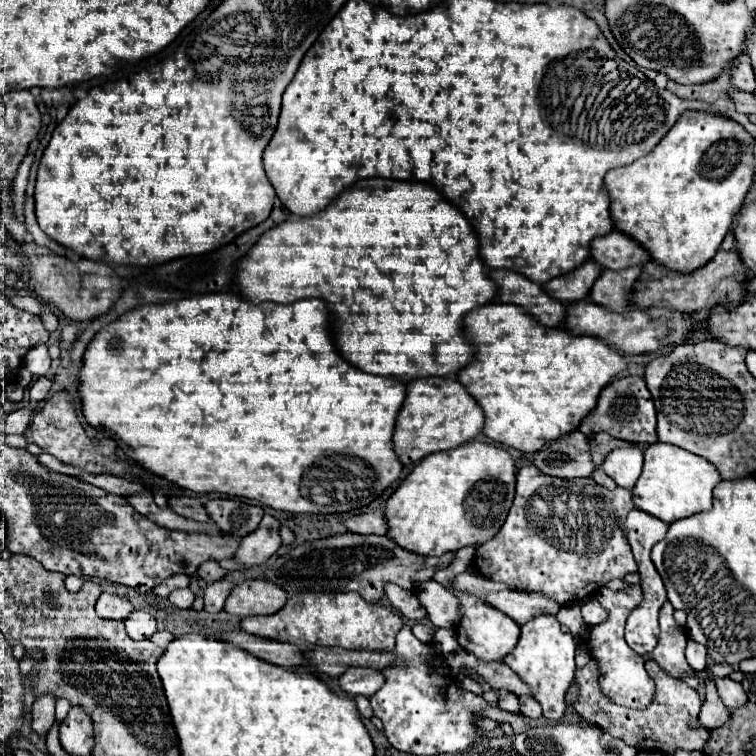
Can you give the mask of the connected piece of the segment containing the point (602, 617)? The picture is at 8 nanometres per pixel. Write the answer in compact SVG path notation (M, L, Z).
M587 597L587 601L581 601L581 611L587 625L599 625L607 621L607 611L599 605L595 597Z

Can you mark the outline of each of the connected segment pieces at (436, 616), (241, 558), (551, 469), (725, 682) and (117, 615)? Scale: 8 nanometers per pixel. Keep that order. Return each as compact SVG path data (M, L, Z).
M427 581L419 585L417 597L427 611L427 619L435 627L449 627L455 629L459 623L459 601L453 593L449 593L437 581Z
M265 515L261 525L259 525L259 529L241 539L239 553L233 559L237 563L245 565L245 567L253 567L253 565L265 563L281 547L279 527L281 527L281 523L275 517Z
M579 429L561 435L537 451L533 465L545 475L561 479L589 477L595 469L587 437Z
M715 677L715 685L717 685L717 693L719 693L721 701L727 707L739 707L739 705L745 705L747 703L747 695L745 695L741 683L735 683L729 677L725 677L725 679Z
M103 593L97 601L97 615L101 619L113 619L113 621L125 621L129 617L129 613L133 611L133 605L119 595L109 595Z

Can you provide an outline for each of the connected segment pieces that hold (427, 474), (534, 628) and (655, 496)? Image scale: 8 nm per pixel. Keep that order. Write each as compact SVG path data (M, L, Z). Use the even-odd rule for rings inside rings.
M471 441L449 451L429 455L415 465L415 469L385 501L385 521L389 527L387 535L399 547L417 555L439 557L447 551L459 551L469 545L479 547L491 541L495 533L499 533L513 503L513 495L515 495L515 463L511 455L505 449L495 447L491 443Z
M541 615L525 623L521 627L519 643L503 659L503 663L509 665L519 675L519 679L527 683L535 701L539 701L543 707L543 717L553 721L563 717L567 709L565 695L575 677L575 639L571 639L571 633L561 631L561 625L553 615Z
M653 443L643 453L643 473L631 491L637 509L643 509L645 513L665 521L667 525L677 519L685 519L699 511L711 509L711 491L721 481L715 465L707 463L703 457L667 443Z

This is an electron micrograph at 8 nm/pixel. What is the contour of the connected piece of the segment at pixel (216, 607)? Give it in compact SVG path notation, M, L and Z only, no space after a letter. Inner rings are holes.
M227 579L211 583L205 591L205 611L209 611L209 613L221 611L223 605L225 605L225 599L231 593L231 589L233 589L233 583L227 581Z

